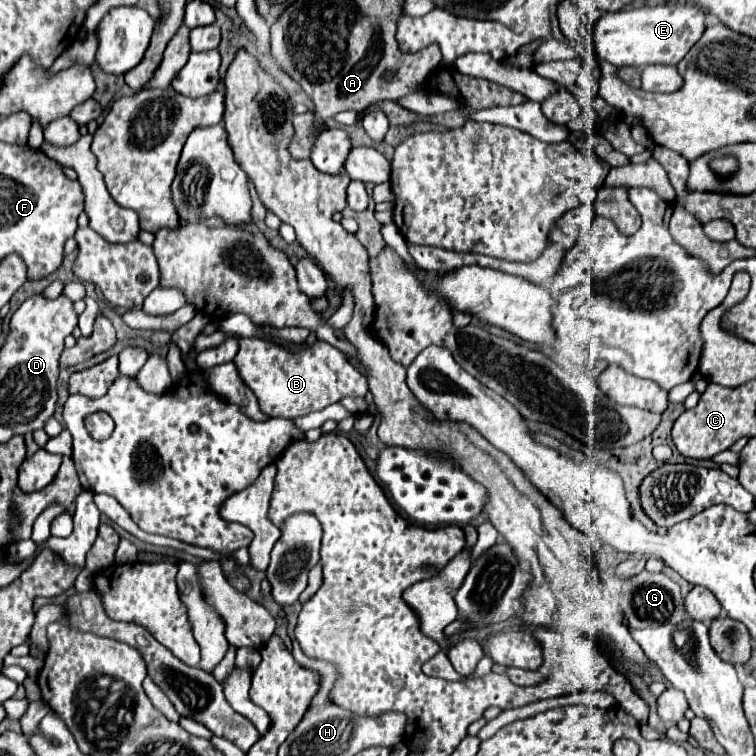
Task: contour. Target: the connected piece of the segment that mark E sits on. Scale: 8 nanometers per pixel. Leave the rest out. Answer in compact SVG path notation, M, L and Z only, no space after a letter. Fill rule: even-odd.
M658 4L658 6L634 6L628 10L618 10L618 12L604 12L600 16L600 20L596 20L596 24L592 28L582 26L580 28L580 46L588 48L588 44L594 50L594 56L598 60L610 62L612 66L648 66L648 64L678 64L686 52L698 42L698 38L704 32L704 10L692 4Z

